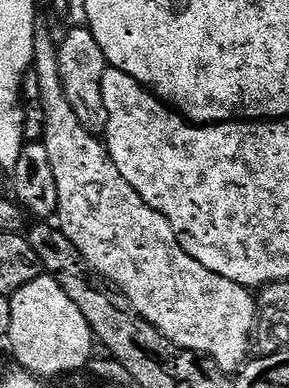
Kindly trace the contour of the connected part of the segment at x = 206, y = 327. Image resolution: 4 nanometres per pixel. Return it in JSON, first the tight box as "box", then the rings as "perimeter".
{"box":[32,24,258,372],"perimeter":[[[44,24],[37,25],[34,40],[34,56],[32,69],[36,70],[41,89],[41,104],[44,109],[43,143],[46,153],[50,156],[50,164],[54,167],[54,176],[58,180],[58,208],[56,218],[61,232],[86,256],[95,270],[107,282],[112,283],[120,293],[126,295],[130,304],[145,318],[166,340],[173,342],[177,348],[186,348],[195,354],[202,354],[214,360],[218,368],[225,372],[236,372],[249,361],[250,347],[254,342],[253,331],[256,329],[258,302],[253,291],[246,286],[234,284],[234,280],[226,280],[210,268],[198,264],[194,256],[190,256],[182,248],[182,244],[174,236],[174,228],[126,180],[122,180],[122,172],[118,172],[118,164],[108,154],[108,147],[97,135],[91,134],[82,126],[70,102],[66,100],[62,80],[59,76],[59,52],[57,39],[48,35]]]}

